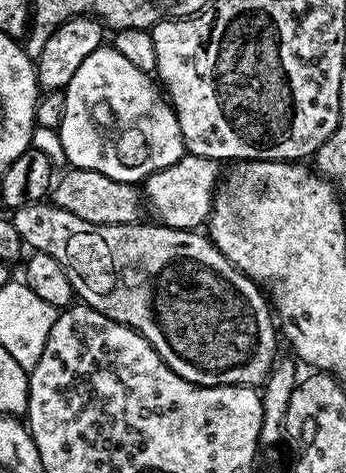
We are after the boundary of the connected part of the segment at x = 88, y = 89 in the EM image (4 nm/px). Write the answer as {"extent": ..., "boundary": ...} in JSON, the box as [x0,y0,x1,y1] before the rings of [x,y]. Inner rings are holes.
{"extent":[58,46,186,185],"boundary":[[[114,46],[94,50],[78,66],[74,78],[63,89],[64,113],[58,129],[60,148],[71,167],[98,170],[106,178],[139,185],[150,174],[174,166],[186,155],[182,130],[152,80],[149,73],[122,58]]]}

